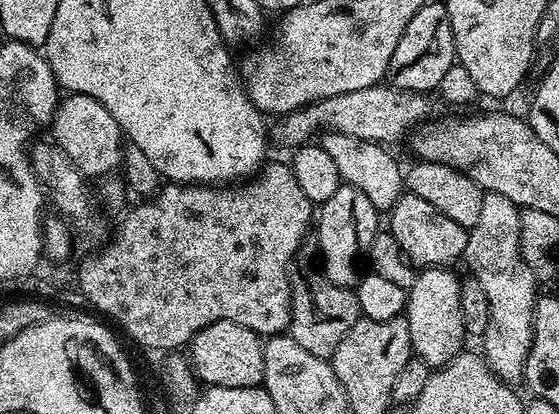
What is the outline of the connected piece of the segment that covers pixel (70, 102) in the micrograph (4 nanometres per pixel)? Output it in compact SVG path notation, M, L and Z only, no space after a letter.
M77 92L65 95L57 103L56 113L52 115L51 132L51 143L63 150L66 158L70 158L70 162L84 177L104 178L121 167L126 137L121 132L118 122L114 122L114 114L110 114L110 110L102 106L102 102Z

